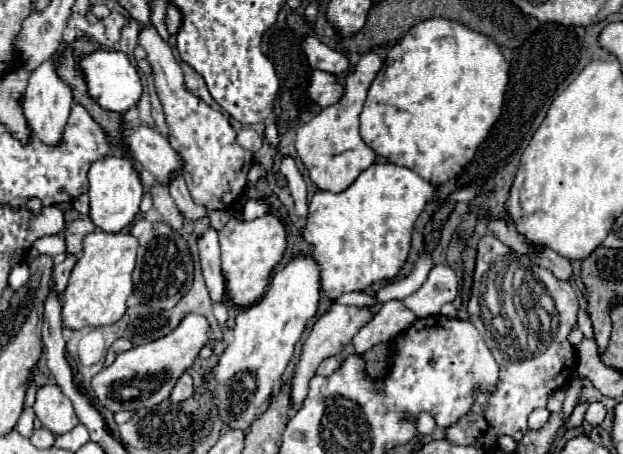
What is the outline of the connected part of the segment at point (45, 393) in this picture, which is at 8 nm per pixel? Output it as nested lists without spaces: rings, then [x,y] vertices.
[[[45,384],[37,390],[33,410],[35,416],[43,422],[43,426],[53,434],[65,434],[79,424],[73,404],[55,384]]]

